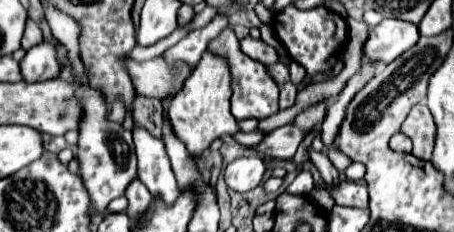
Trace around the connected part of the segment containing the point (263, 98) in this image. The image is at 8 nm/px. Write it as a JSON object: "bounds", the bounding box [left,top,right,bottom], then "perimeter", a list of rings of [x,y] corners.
{"bounds":[206,28,278,120],"perimeter":[[[224,28],[214,40],[210,40],[210,46],[206,48],[208,52],[214,52],[216,56],[224,58],[230,68],[232,76],[232,114],[236,120],[244,118],[268,118],[278,112],[278,86],[276,82],[266,74],[264,64],[258,60],[252,60],[240,50],[240,42],[236,34],[230,28]]]}

